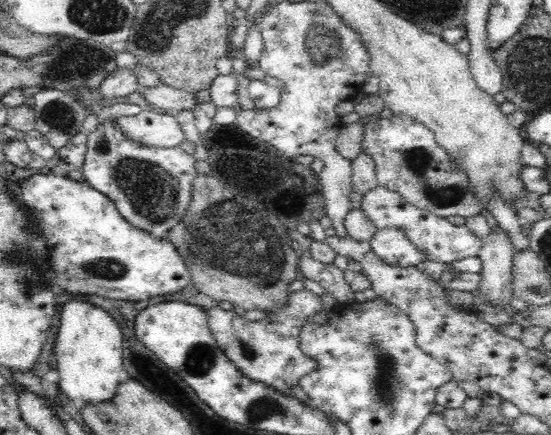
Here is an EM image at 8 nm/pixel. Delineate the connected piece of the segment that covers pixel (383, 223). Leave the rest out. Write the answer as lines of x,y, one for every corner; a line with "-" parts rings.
377,184
375,189
362,195
361,211
376,228
396,227
400,229
416,249
424,251
429,261
449,264
465,257
475,257
481,249
483,239
475,236
465,224
453,225
448,218
439,217
429,210
423,210
406,203
402,196

